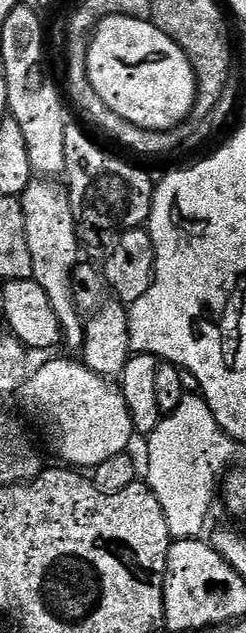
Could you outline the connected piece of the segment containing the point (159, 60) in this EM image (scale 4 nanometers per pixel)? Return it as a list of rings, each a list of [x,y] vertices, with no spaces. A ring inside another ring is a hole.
[[[109,16],[98,21],[86,46],[86,77],[92,90],[120,118],[149,132],[168,132],[185,125],[198,103],[198,83],[192,62],[150,20]]]

